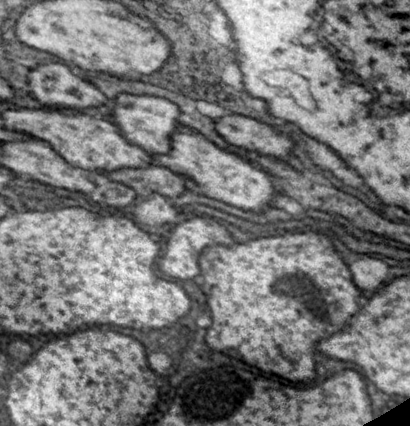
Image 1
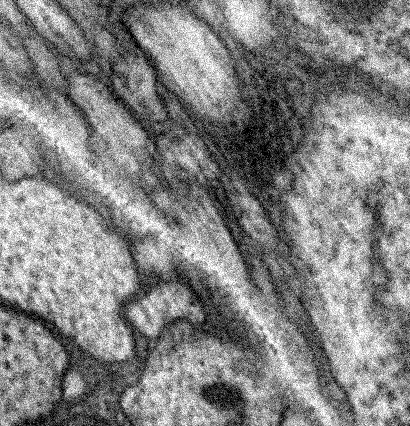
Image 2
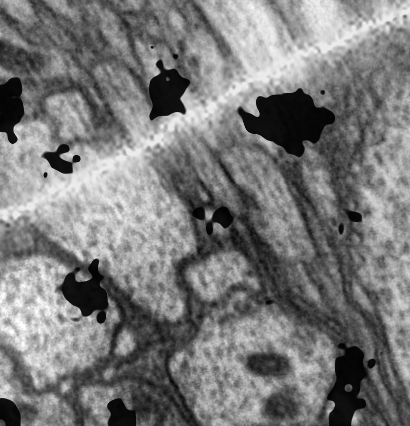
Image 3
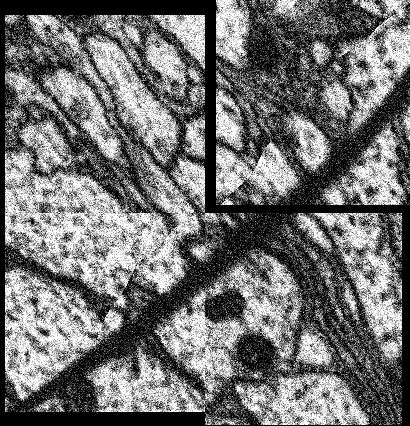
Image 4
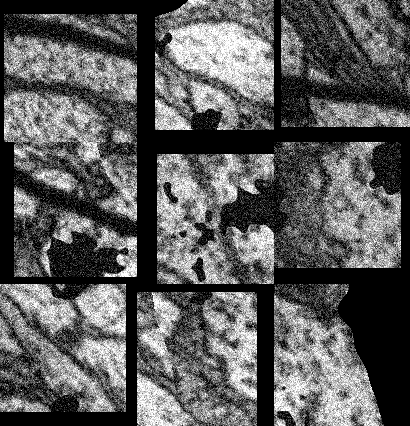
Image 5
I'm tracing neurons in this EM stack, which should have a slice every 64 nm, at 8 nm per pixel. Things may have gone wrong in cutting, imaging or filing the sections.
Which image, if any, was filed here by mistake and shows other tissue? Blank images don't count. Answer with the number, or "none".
none

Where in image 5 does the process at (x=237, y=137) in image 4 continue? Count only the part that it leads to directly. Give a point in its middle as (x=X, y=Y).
(x=103, y=309)

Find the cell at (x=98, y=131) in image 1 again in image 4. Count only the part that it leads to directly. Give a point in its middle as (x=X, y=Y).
(x=146, y=119)

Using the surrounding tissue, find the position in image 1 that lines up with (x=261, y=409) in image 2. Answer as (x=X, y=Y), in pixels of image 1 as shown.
(x=328, y=270)

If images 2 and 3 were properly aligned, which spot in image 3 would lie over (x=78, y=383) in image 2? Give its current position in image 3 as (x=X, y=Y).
(x=128, y=343)

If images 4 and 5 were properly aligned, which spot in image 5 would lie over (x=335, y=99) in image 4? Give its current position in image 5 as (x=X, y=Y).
(x=332, y=251)

